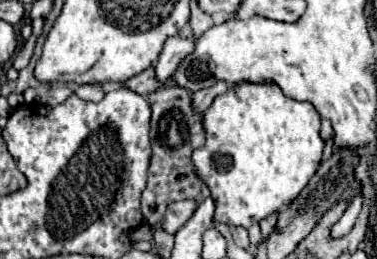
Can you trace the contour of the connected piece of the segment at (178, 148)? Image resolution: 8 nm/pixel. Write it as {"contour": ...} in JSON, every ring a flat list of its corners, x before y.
{"contour":[[163,85,145,97,151,105,151,165,147,187,141,195,141,213,145,221,155,227,161,223,165,209,173,201,195,199,197,203,209,197,207,185,195,175,191,151,203,147,203,117,191,111,191,93,177,85]]}

